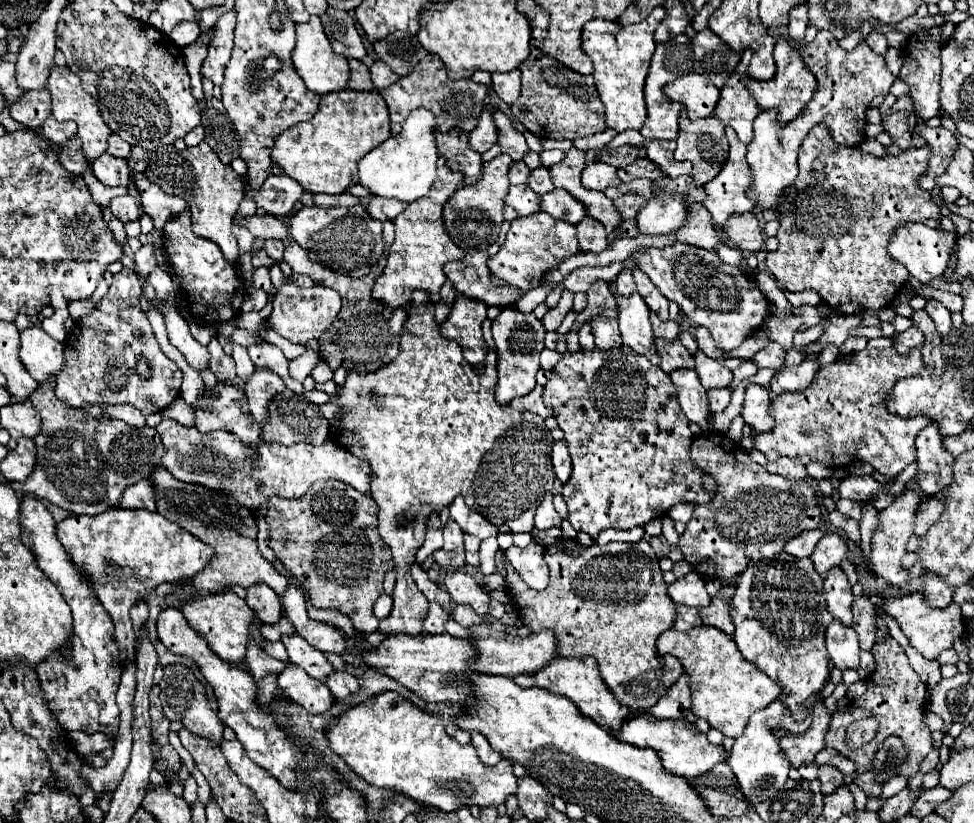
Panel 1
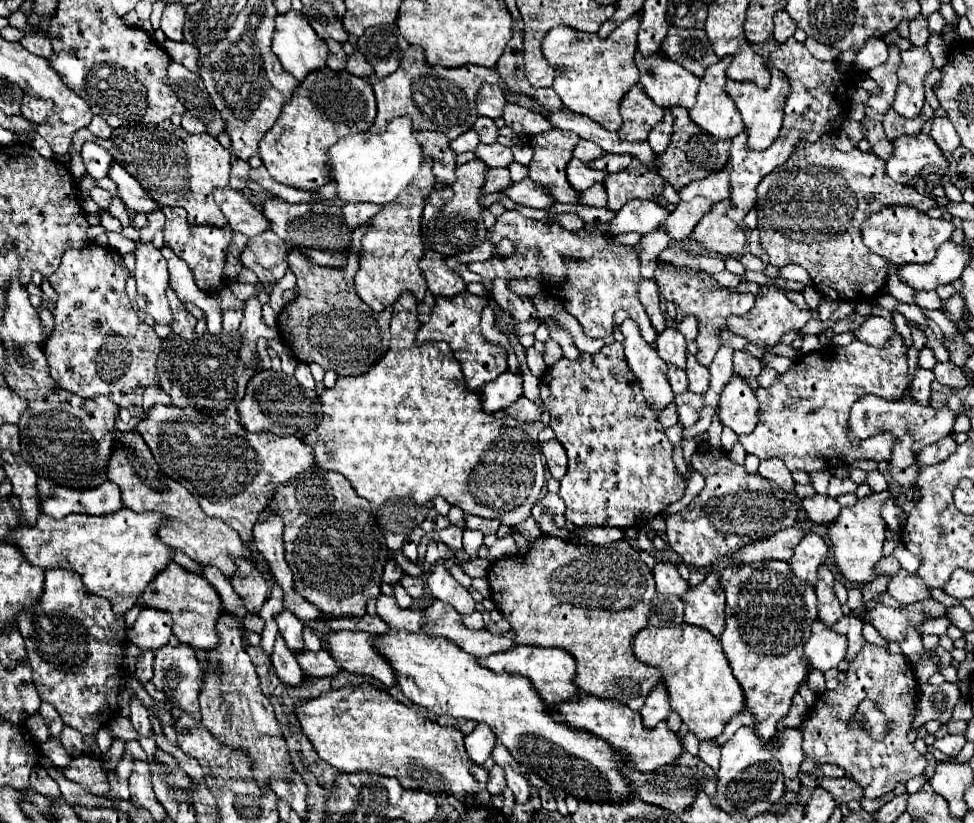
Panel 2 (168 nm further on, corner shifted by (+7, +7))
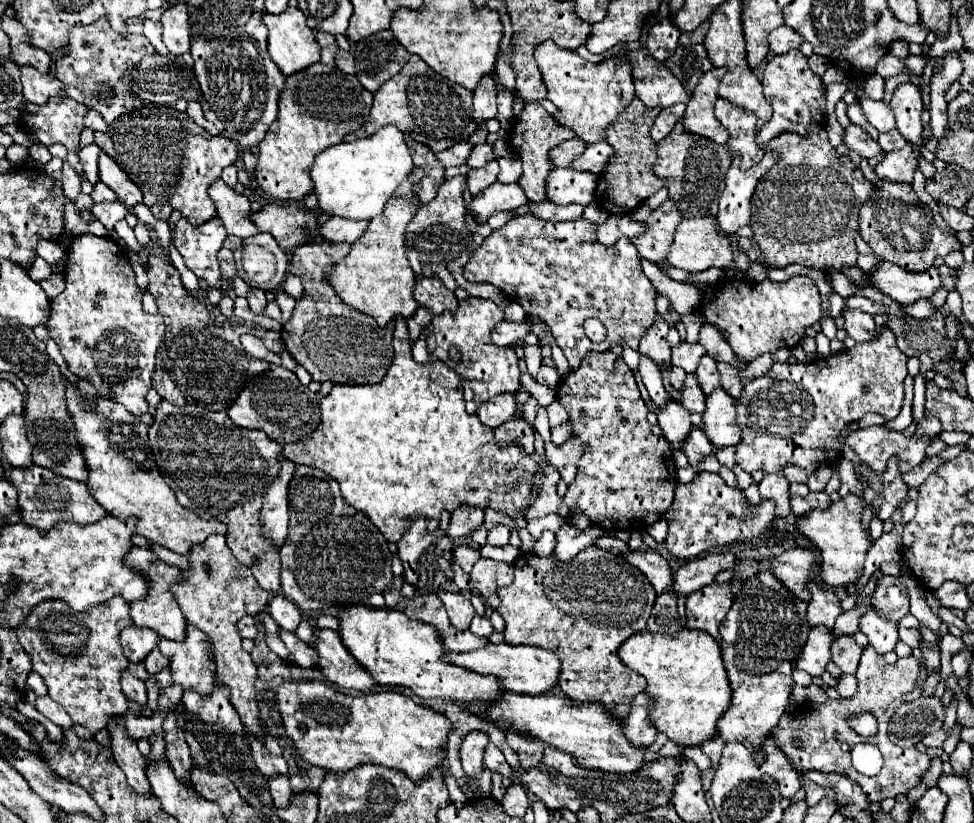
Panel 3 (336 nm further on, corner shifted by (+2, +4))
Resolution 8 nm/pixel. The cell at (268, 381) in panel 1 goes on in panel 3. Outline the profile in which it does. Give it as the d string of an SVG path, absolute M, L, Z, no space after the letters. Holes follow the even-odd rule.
M253 289L253 291L247 295L247 301L249 301L249 307L251 307L253 313L263 313L263 311L265 311L265 305L267 305L265 291Z

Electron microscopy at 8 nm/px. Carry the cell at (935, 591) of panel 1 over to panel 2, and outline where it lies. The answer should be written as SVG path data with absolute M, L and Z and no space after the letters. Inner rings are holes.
M900 570L896 576L892 576L888 584L888 594L900 604L916 604L932 598L930 588L924 586L924 582L920 582L920 576L910 574L906 570Z

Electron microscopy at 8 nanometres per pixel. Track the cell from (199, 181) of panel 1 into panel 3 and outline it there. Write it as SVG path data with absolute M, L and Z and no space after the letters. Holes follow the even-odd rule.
M149 103L141 109L125 113L125 117L113 121L105 133L95 133L95 145L99 145L109 157L117 161L117 165L131 177L131 181L141 189L143 203L153 207L157 201L169 201L173 209L181 211L181 215L191 225L203 225L205 221L215 217L215 205L207 195L207 189L213 181L219 179L223 167L233 165L239 157L237 145L227 137L213 137L201 125L193 123L187 113L177 111L173 105L157 105Z

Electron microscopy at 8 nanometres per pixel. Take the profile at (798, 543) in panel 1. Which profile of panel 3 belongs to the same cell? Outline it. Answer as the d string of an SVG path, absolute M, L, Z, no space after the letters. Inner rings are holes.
M717 553L717 555L707 555L695 561L689 561L681 565L677 571L673 571L673 593L675 595L689 595L703 585L709 585L715 575L721 569L729 569L737 563L737 557L731 553Z

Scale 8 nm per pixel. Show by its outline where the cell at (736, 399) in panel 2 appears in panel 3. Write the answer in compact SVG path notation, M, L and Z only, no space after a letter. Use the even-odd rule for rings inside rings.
M721 387L707 397L701 431L717 449L737 445L741 441L741 429L737 429L735 421L735 407L737 401L729 397Z

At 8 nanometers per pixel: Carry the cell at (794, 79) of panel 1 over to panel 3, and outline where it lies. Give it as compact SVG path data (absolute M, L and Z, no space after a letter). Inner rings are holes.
M717 99L715 117L729 131L729 153L741 159L741 169L749 169L763 159L763 151L755 143L757 117L751 111L739 109L725 99Z

